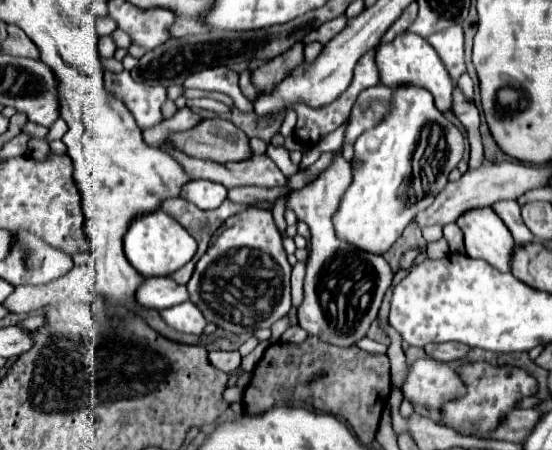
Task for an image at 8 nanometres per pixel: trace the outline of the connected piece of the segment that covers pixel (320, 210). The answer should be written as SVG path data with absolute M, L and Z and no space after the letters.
M338 157L336 165L322 171L322 175L310 185L292 191L286 199L286 209L292 209L296 217L308 225L312 237L312 251L304 277L304 299L298 307L298 323L308 335L336 347L354 347L368 335L382 299L394 281L394 271L382 255L362 251L356 245L342 241L334 231L332 217L350 185L350 163Z

